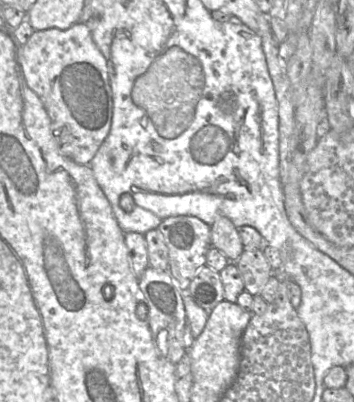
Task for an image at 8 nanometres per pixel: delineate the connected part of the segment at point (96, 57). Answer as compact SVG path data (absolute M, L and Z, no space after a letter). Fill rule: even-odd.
M76 23L66 30L50 28L35 31L19 49L19 66L25 83L43 103L59 150L78 164L90 165L110 132L113 115L107 62L93 41L91 29L84 23Z

